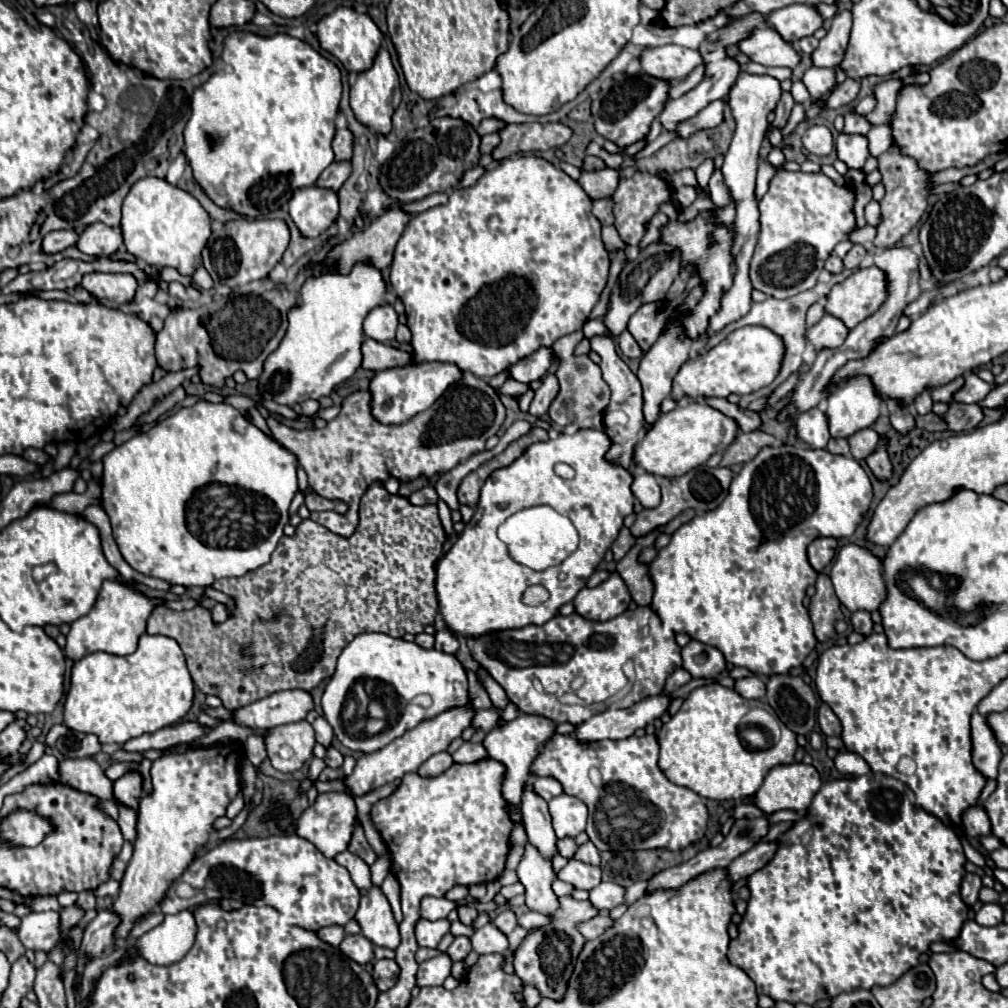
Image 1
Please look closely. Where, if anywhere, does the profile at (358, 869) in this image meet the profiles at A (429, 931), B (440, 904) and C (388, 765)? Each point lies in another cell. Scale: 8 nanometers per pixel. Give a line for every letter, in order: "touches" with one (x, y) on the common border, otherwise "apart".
A: apart
B: apart
C: apart

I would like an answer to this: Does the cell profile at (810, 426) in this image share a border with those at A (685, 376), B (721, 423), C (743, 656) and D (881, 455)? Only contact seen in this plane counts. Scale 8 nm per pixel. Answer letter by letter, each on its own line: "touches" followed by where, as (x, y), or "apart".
A: apart
B: apart
C: touches (813, 446)
D: apart

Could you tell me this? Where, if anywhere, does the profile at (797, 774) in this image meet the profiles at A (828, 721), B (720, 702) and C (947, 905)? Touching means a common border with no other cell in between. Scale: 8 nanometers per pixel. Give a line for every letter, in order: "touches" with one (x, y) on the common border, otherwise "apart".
A: apart
B: touches (768, 773)
C: touches (812, 799)

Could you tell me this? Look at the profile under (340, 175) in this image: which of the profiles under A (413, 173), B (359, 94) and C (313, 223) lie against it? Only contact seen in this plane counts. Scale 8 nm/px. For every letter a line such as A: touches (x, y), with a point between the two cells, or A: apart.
A: apart
B: apart
C: touches (326, 187)

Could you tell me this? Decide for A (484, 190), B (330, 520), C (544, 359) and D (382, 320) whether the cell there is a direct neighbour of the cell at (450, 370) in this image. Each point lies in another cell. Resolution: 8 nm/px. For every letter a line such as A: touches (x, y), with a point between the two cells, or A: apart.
A: touches (439, 361)
B: touches (416, 413)
C: apart
D: apart

